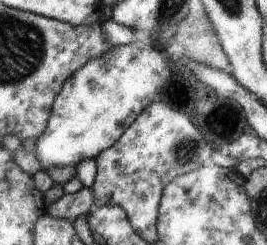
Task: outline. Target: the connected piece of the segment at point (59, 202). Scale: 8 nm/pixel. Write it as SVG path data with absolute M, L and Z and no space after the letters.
M82 188L73 194L63 195L46 207L46 213L53 218L74 221L82 214L88 214L93 204L93 193L90 188Z

